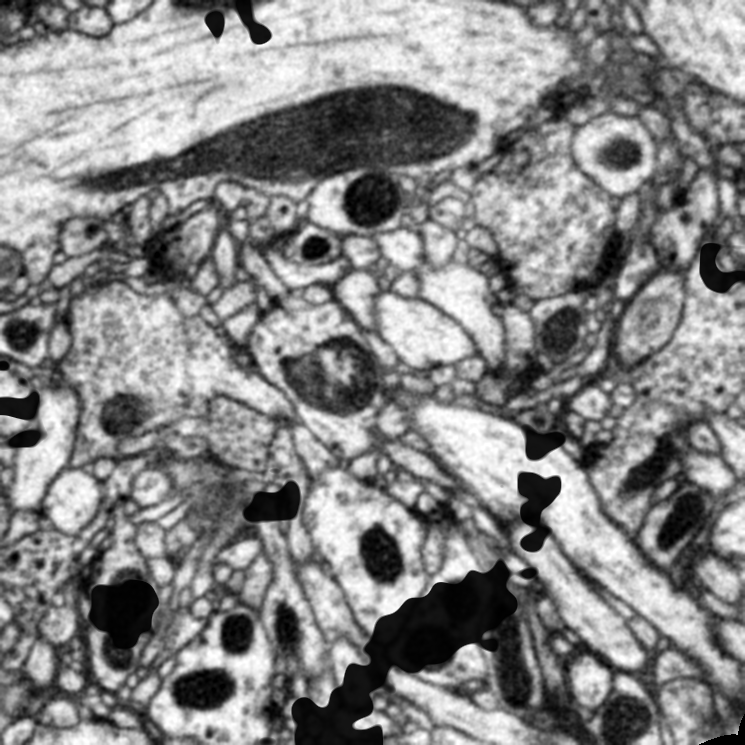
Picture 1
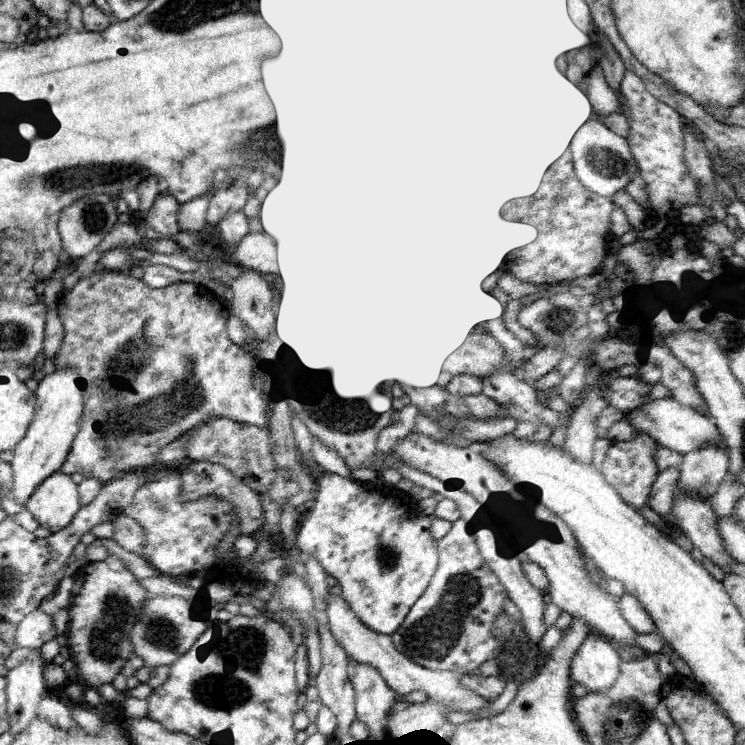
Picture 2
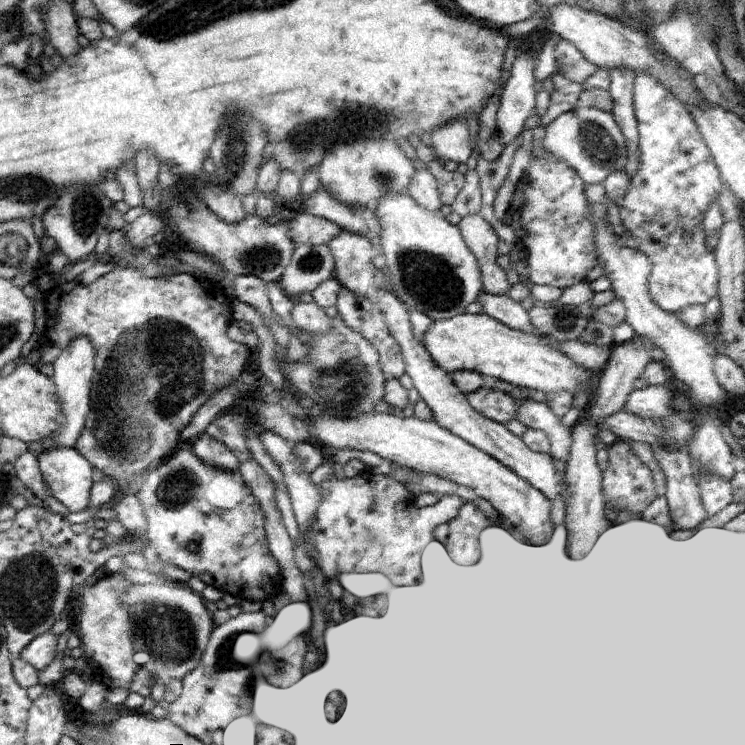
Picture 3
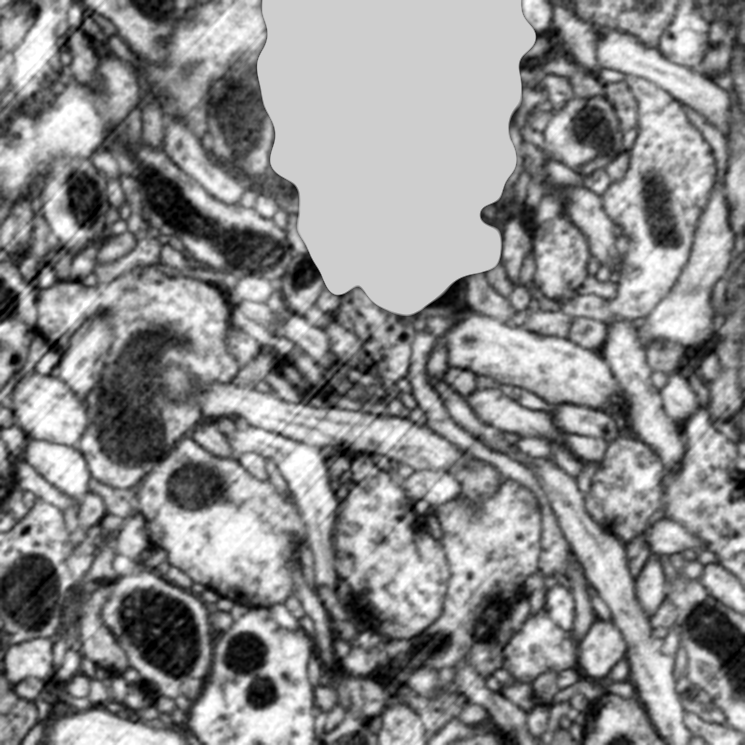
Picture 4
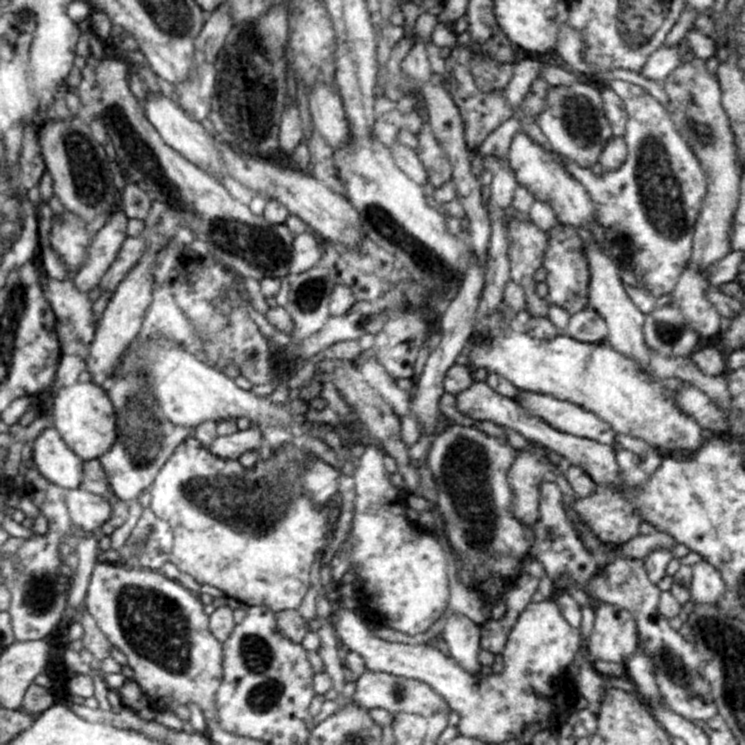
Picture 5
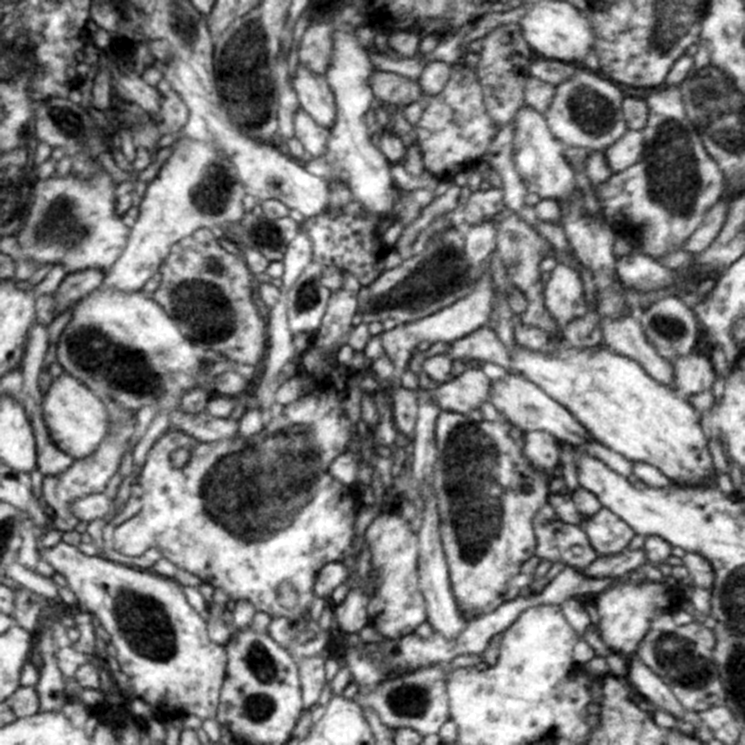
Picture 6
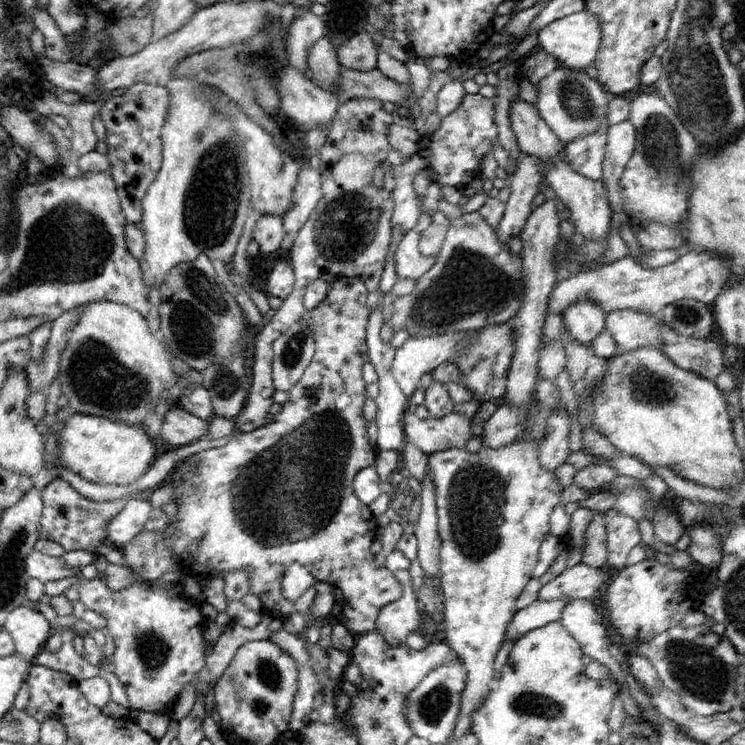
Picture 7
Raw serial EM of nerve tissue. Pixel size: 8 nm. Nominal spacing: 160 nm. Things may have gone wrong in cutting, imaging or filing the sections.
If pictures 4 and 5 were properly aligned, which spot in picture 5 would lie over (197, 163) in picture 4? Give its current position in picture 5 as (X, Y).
(203, 165)

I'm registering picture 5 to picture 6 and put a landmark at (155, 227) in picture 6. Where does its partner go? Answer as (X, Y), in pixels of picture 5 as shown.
(163, 243)

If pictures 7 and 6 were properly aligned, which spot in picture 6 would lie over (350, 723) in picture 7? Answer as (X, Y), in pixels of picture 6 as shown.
(353, 723)

